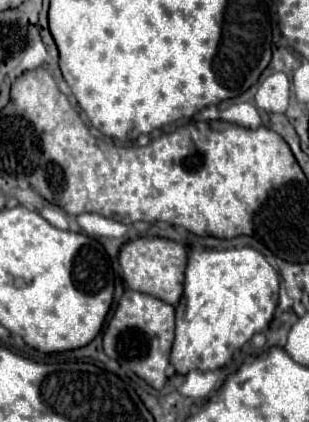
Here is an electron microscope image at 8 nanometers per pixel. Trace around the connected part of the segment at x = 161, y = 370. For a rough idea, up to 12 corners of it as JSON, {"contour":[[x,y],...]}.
{"contour":[[126,291],[104,351],[150,387],[166,385],[174,307]]}

